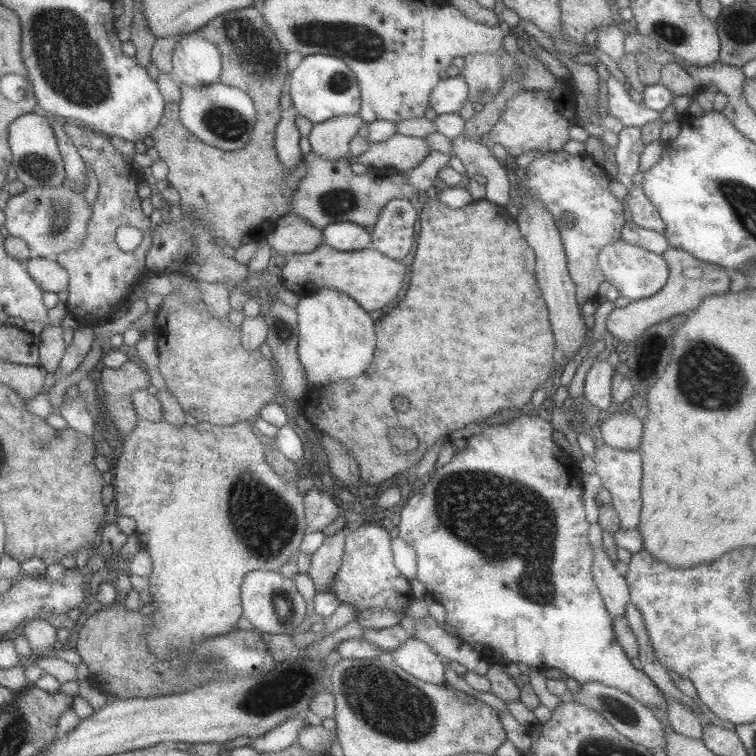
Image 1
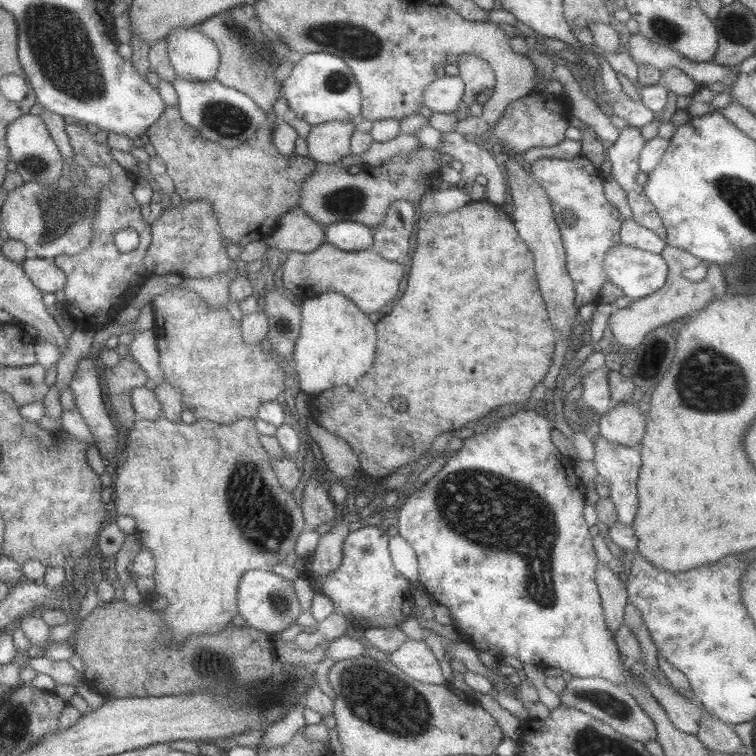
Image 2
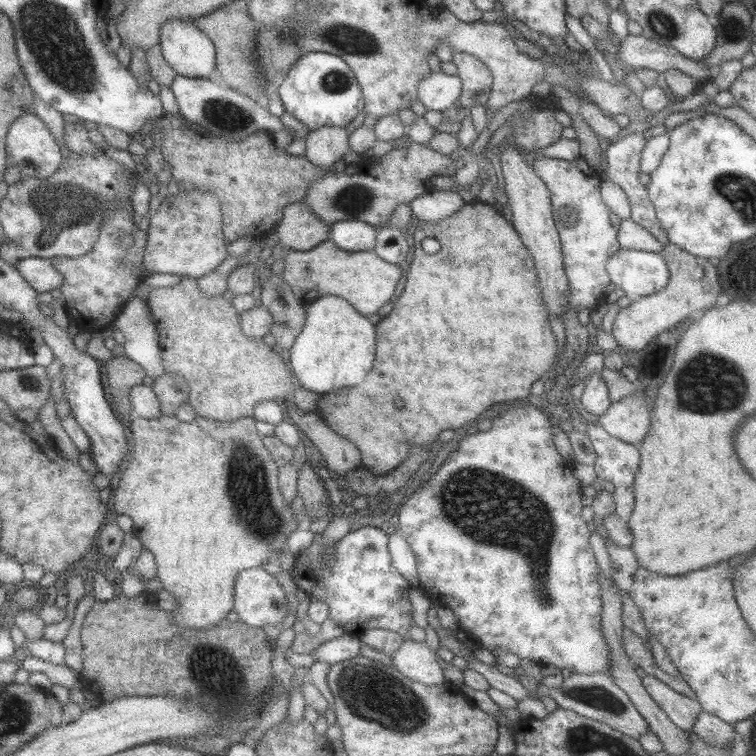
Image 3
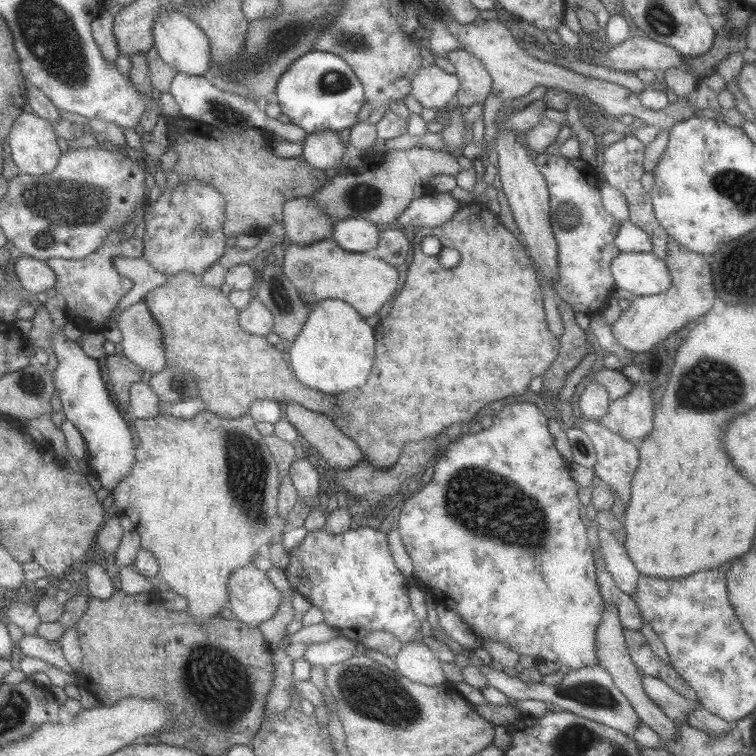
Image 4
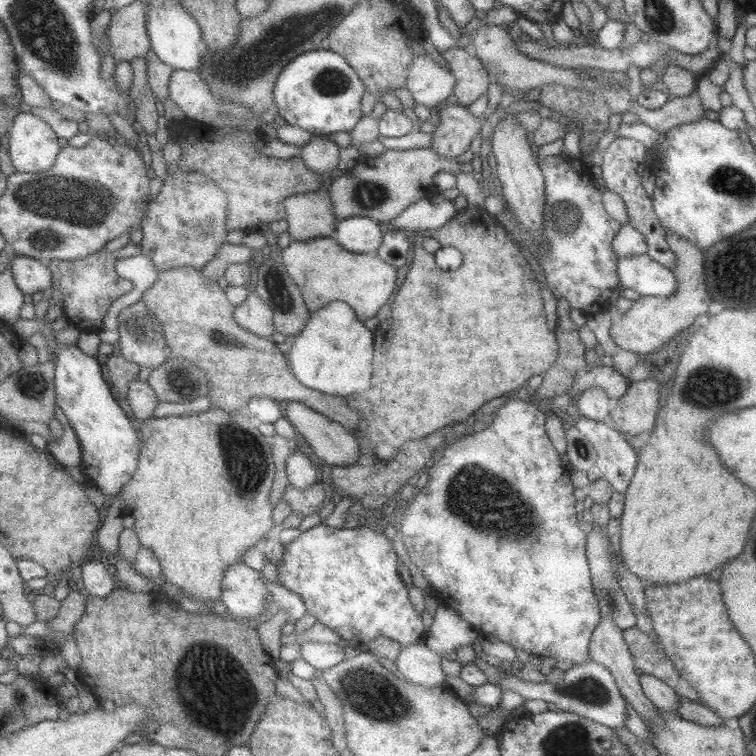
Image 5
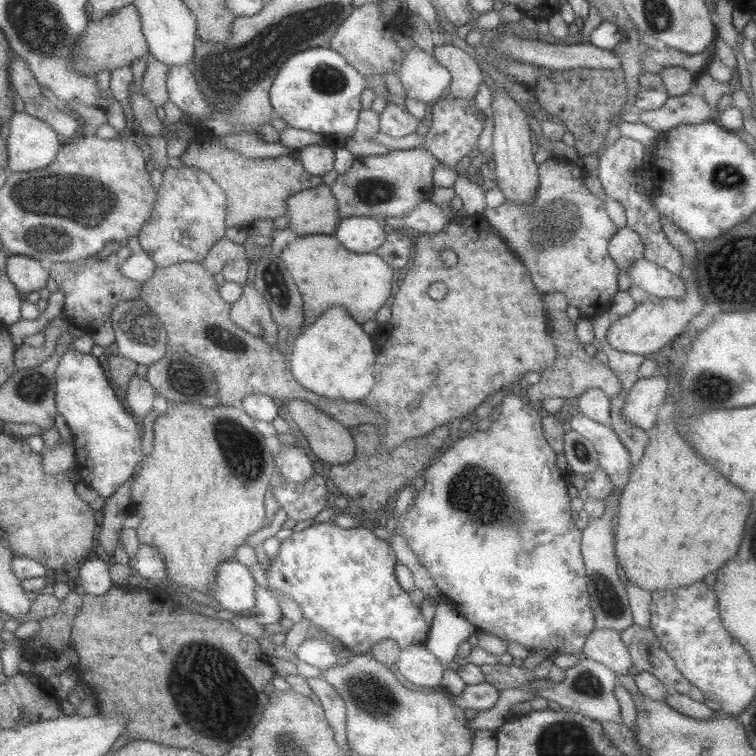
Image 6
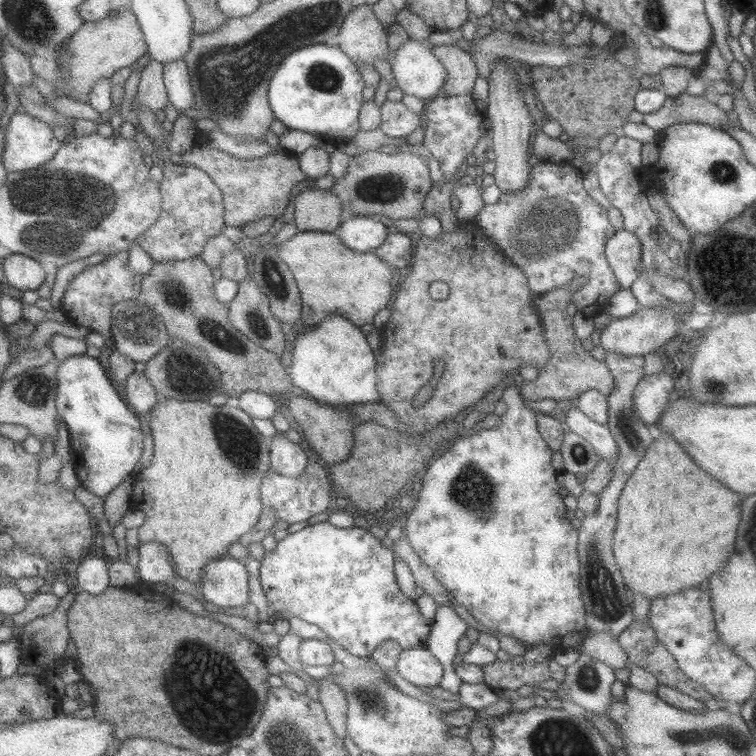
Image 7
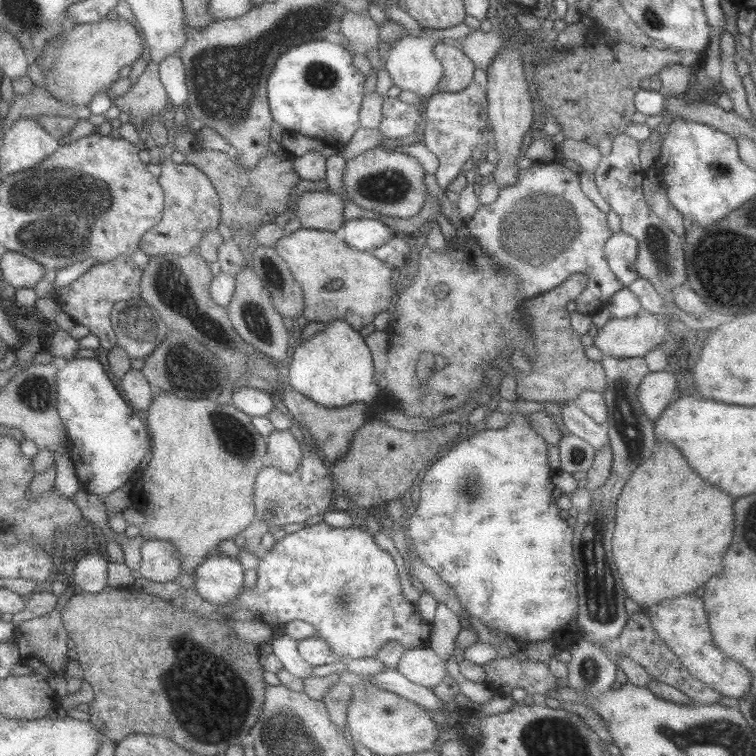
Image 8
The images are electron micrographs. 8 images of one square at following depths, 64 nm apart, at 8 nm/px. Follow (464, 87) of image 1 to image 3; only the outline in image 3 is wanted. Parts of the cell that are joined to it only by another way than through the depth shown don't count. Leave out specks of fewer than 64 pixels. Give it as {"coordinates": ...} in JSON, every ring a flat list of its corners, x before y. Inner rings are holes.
{"coordinates":[[434,71,421,80,418,100,427,110,445,112,450,106,458,104,461,92,462,81,458,75]]}

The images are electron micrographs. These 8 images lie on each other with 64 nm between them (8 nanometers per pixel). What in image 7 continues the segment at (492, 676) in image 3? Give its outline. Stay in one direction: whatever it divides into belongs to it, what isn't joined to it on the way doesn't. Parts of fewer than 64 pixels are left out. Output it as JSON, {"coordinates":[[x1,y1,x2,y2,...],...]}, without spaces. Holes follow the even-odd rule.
{"coordinates":[[580,645,578,660,567,667,567,675,560,688,547,696,578,704,588,712,607,716,613,701,610,686,616,682,614,669,600,659,595,659]]}

